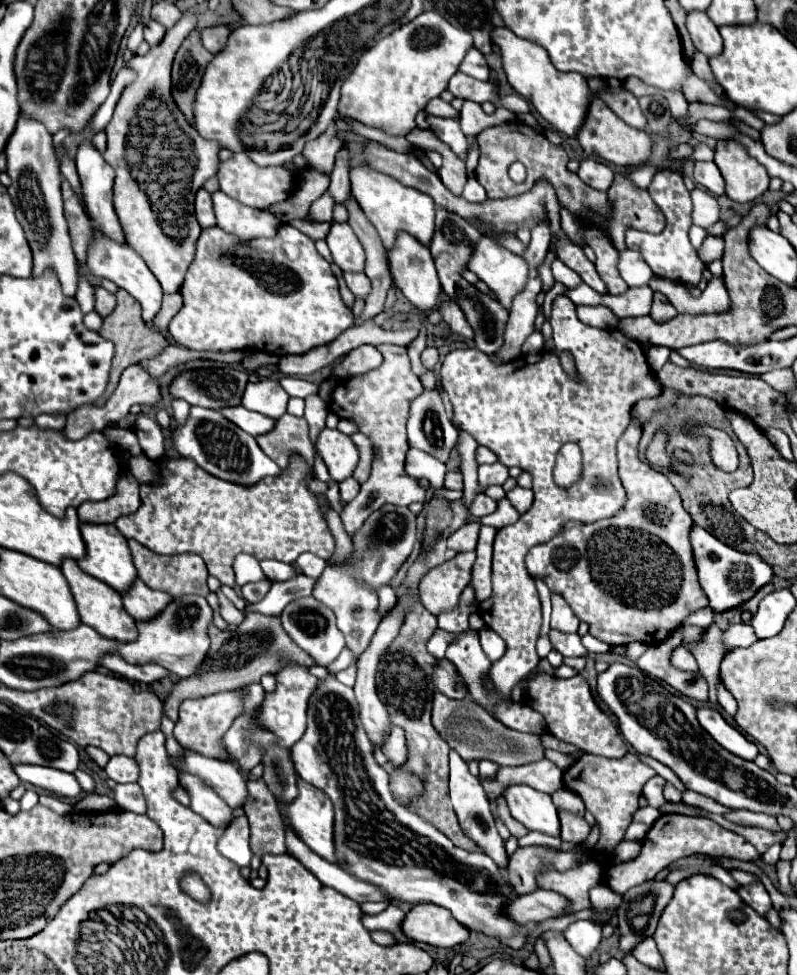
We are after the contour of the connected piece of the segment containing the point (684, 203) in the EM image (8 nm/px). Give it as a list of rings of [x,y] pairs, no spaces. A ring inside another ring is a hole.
[[[659,171],[649,185],[649,195],[653,197],[653,201],[659,201],[659,209],[663,211],[667,219],[667,227],[659,235],[651,235],[651,233],[637,231],[637,229],[627,229],[625,233],[627,247],[637,249],[641,255],[645,255],[645,261],[651,265],[655,275],[671,279],[671,281],[679,281],[683,285],[697,287],[705,265],[697,257],[697,251],[693,249],[687,237],[689,227],[691,227],[691,201],[689,201],[689,191],[683,185],[683,177],[673,171]]]

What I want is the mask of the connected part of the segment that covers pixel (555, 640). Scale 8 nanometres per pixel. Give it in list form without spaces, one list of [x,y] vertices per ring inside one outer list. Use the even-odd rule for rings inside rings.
[[[551,629],[549,637],[551,637],[553,647],[555,647],[563,657],[585,657],[585,655],[587,655],[587,649],[581,645],[581,639],[579,639],[577,633],[567,635],[567,633],[555,633],[555,631]]]

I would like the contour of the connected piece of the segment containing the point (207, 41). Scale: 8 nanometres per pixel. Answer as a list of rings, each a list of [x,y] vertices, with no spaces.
[[[215,25],[215,27],[207,27],[207,29],[201,29],[201,41],[205,45],[205,49],[209,53],[219,53],[223,47],[225,47],[225,41],[229,37],[229,29],[223,27],[223,25]]]

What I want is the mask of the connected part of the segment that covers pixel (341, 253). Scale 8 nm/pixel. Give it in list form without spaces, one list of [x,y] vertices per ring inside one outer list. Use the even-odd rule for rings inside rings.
[[[331,223],[331,231],[327,235],[327,245],[331,249],[333,261],[343,271],[363,271],[365,269],[365,253],[357,235],[349,227],[349,223]]]

